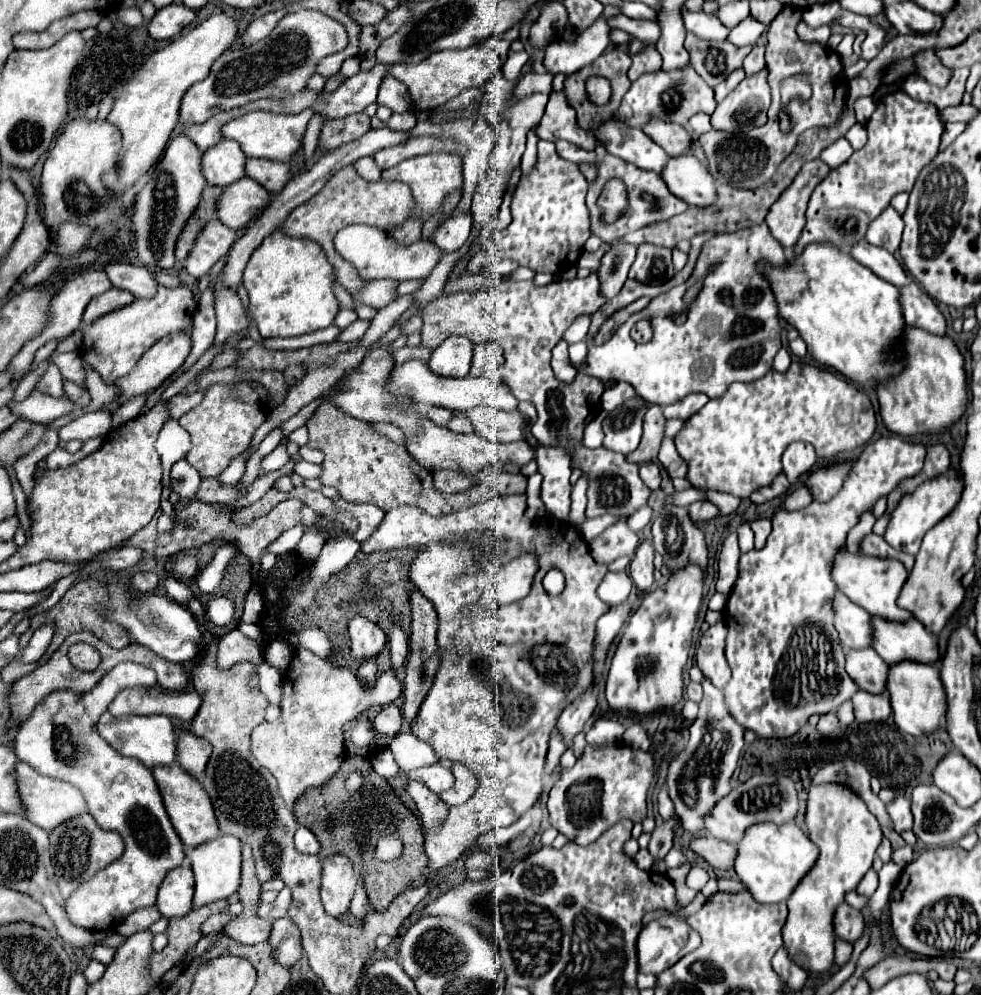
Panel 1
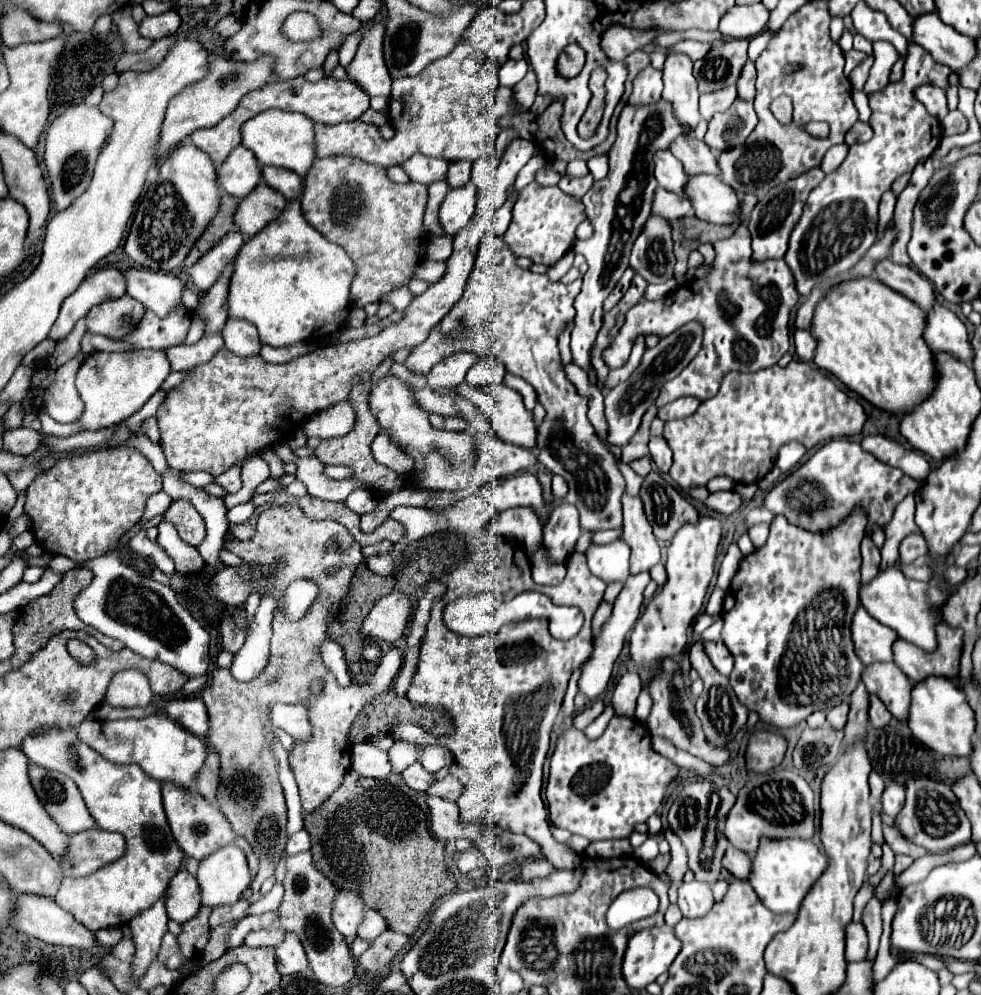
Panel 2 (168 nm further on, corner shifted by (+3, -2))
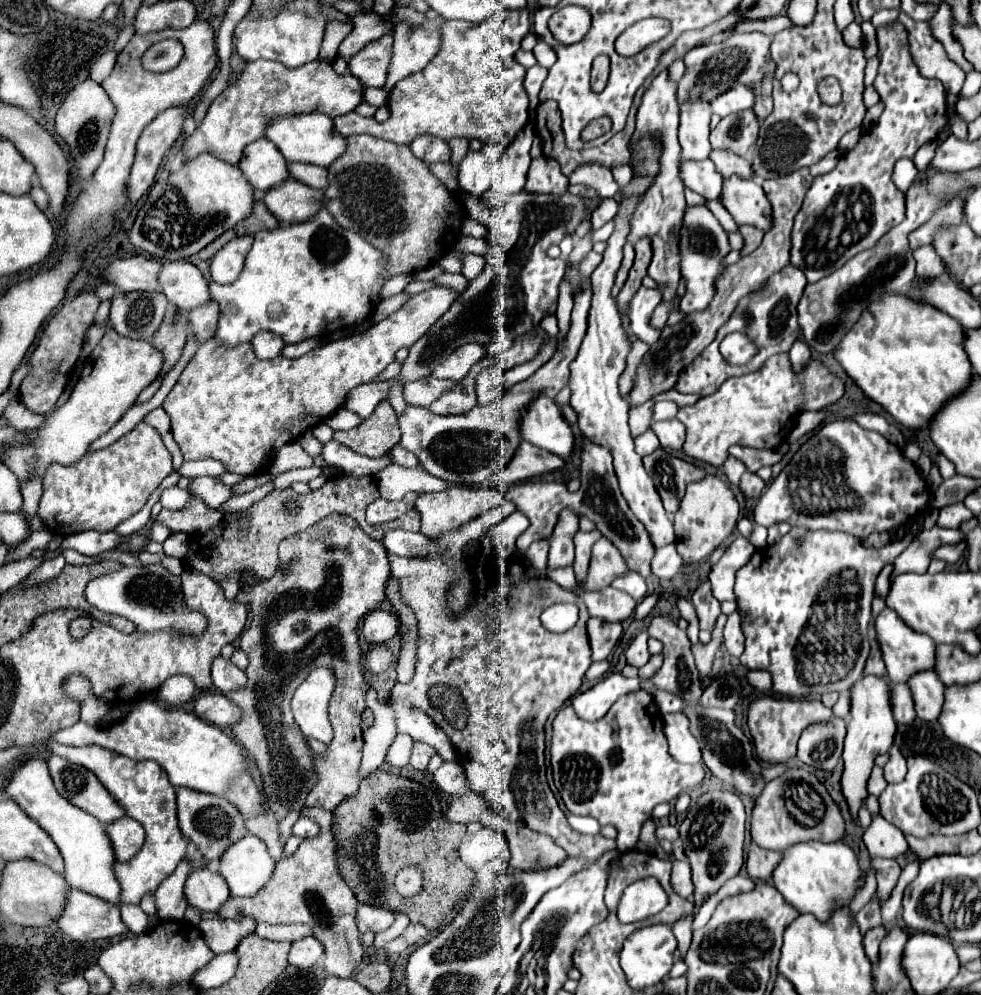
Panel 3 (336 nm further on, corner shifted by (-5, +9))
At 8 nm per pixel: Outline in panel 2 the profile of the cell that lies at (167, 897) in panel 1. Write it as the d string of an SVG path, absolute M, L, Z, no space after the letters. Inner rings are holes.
M179 871L167 889L167 915L177 923L185 923L193 919L199 909L201 895L197 879L187 871Z

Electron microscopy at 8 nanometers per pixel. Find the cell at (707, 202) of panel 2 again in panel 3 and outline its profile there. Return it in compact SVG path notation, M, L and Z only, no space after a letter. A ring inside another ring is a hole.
M725 178L719 202L727 208L739 226L751 224L755 228L767 230L771 224L771 204L763 194L761 184L751 178Z

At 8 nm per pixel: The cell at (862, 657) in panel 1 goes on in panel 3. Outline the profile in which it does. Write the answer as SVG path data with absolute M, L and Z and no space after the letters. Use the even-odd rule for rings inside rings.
M917 672L907 680L907 686L915 700L915 712L923 720L935 720L943 706L943 682L935 672Z

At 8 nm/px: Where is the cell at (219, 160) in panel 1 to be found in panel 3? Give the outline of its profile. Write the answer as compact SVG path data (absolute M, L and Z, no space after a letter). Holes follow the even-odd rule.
M259 138L247 144L239 168L247 178L247 182L255 190L263 190L263 192L289 178L285 158L267 138Z

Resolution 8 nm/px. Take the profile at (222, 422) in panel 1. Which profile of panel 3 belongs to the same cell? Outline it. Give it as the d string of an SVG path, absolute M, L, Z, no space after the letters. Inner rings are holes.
M435 286L431 290L419 292L401 310L381 320L379 324L373 324L369 330L327 342L297 360L283 356L271 360L259 360L253 354L251 344L239 344L235 348L227 348L221 340L213 340L213 338L205 340L203 344L199 344L199 350L189 360L177 384L171 388L169 396L163 402L163 410L171 418L171 432L181 448L183 458L185 460L215 458L221 460L229 472L241 476L269 470L277 450L283 444L295 442L309 426L313 428L315 424L331 416L335 410L339 410L341 404L345 402L345 396L355 386L373 382L395 360L395 352L403 346L415 344L449 310L449 306L455 302L457 296L459 296L457 290L443 286Z

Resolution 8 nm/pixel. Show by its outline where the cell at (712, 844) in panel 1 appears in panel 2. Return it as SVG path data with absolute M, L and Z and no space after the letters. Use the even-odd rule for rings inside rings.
M729 847L727 855L723 857L723 867L727 871L731 871L737 879L747 881L749 873L751 873L751 857L747 853L735 849L735 847Z

